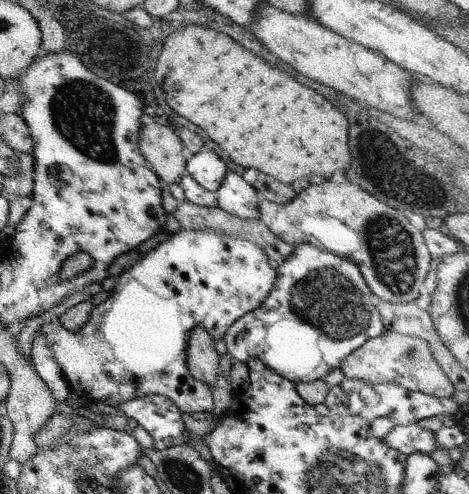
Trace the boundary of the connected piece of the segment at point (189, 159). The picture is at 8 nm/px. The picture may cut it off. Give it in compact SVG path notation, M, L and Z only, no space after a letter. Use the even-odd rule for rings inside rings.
M202 149L186 156L185 170L199 186L212 193L217 190L221 179L227 172L223 161L210 149Z

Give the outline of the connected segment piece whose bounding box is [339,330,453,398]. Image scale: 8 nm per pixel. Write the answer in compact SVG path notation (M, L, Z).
M385 332L379 338L366 340L359 348L350 352L339 366L347 378L361 379L370 383L395 383L407 390L417 390L441 398L451 396L453 383L447 375L439 370L439 365L431 356L429 345L422 338L401 336L393 332Z

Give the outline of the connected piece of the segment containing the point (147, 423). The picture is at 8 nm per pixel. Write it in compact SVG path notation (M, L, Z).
M145 395L120 402L115 408L133 418L153 439L153 449L160 451L175 444L187 444L188 436L182 430L180 410L161 395Z

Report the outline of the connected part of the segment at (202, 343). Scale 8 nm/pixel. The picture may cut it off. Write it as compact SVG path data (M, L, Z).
M193 327L186 340L186 367L201 388L214 384L215 370L219 368L219 355L213 348L214 341L201 327Z

